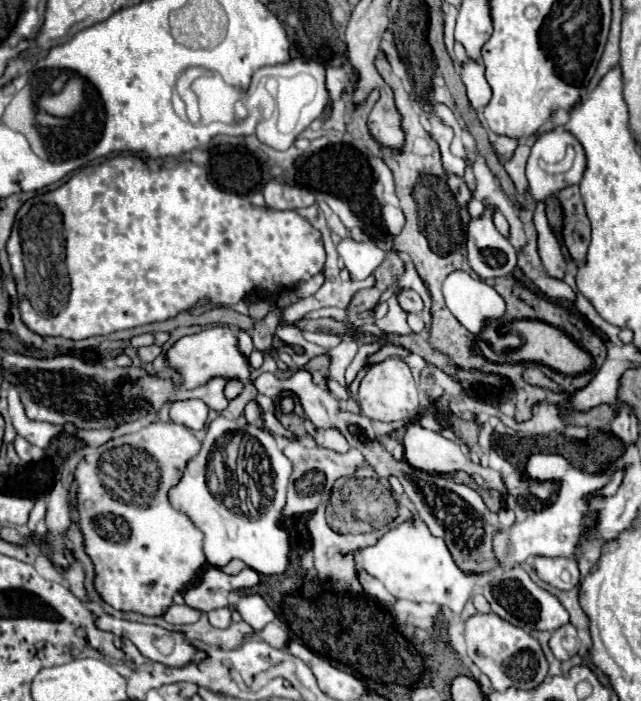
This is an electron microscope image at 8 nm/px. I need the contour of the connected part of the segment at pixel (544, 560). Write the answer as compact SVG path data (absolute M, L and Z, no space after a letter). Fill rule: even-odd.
M536 557L534 569L544 583L558 589L572 589L580 583L578 565L574 559L568 557Z

